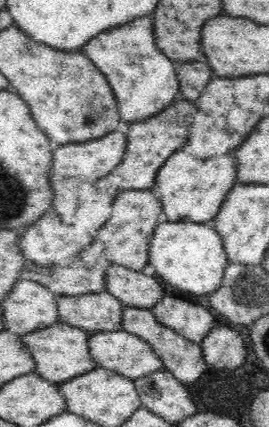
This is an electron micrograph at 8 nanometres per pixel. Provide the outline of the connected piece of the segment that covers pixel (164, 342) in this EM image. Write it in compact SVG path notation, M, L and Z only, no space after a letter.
M123 306L121 330L146 341L156 351L158 357L162 358L163 369L170 371L183 384L191 384L197 381L203 373L211 370L205 360L202 359L200 344L185 339L175 330L159 323L150 309Z

